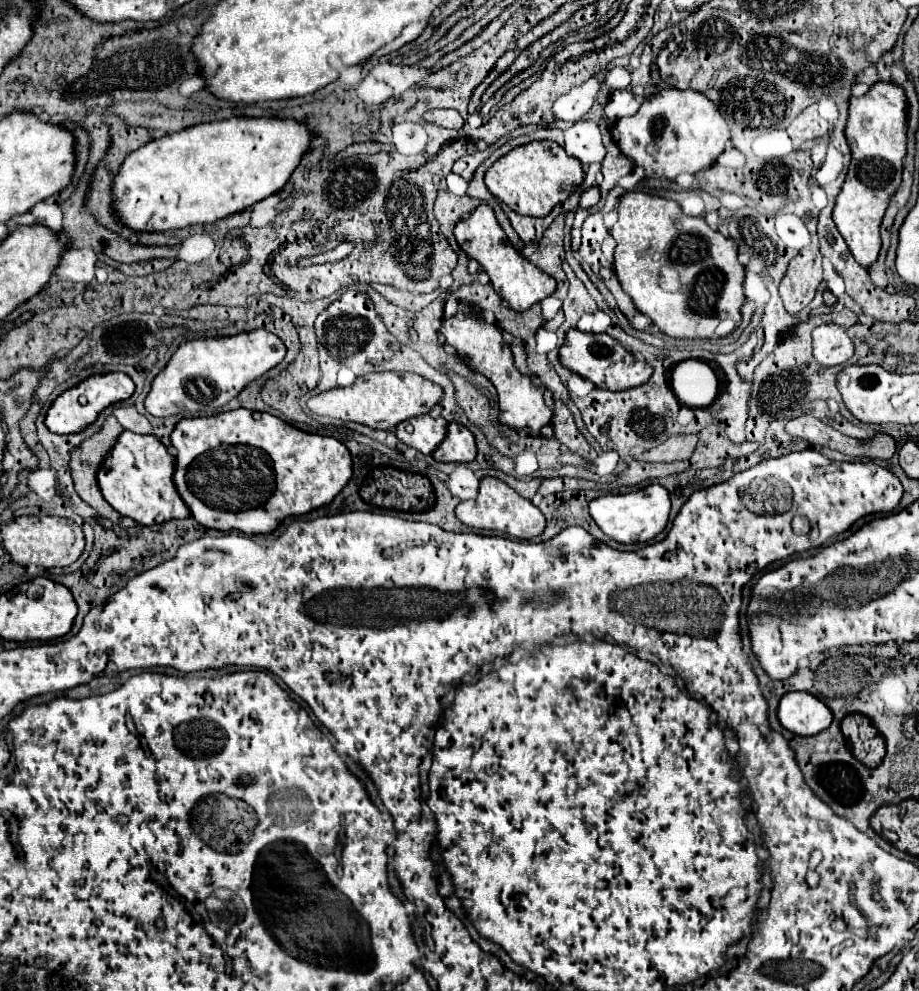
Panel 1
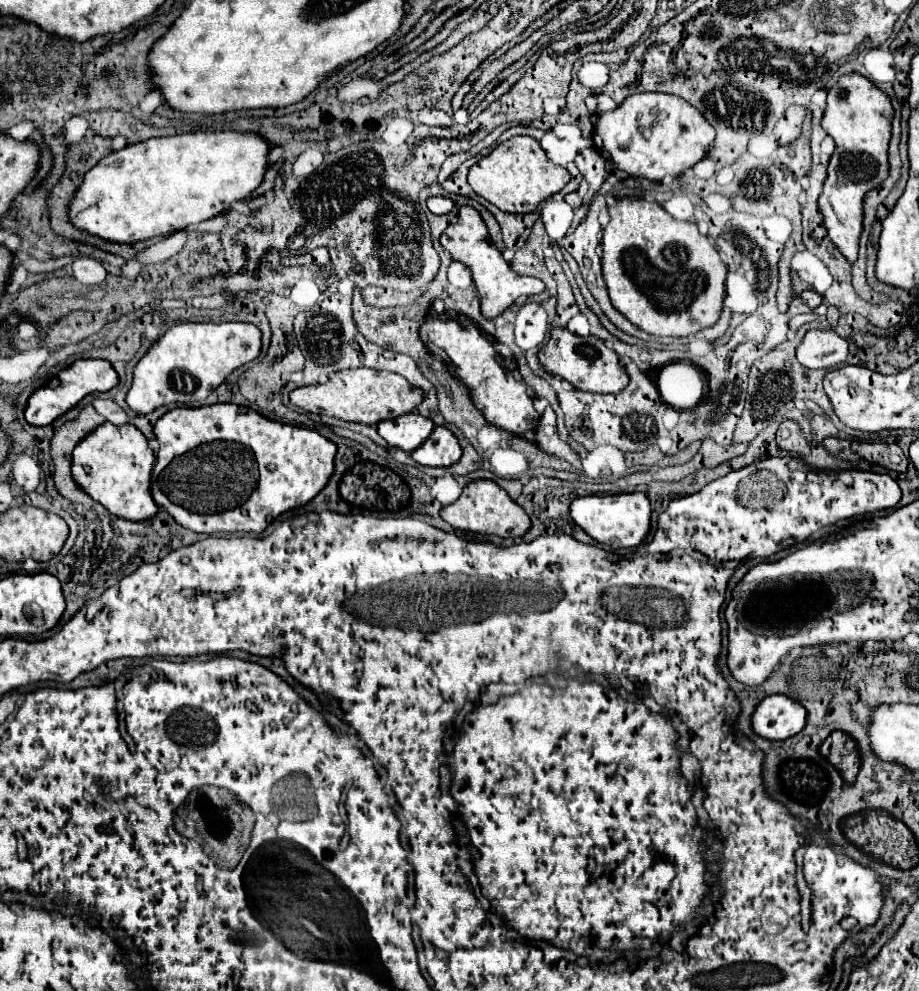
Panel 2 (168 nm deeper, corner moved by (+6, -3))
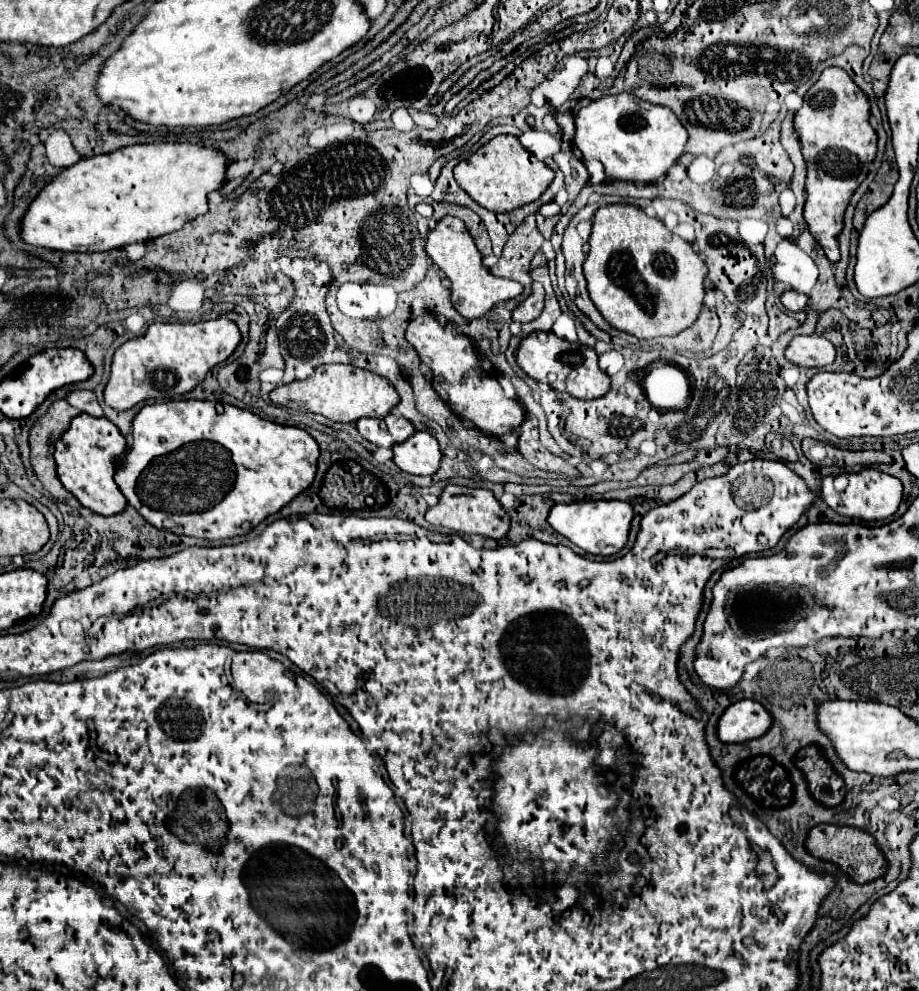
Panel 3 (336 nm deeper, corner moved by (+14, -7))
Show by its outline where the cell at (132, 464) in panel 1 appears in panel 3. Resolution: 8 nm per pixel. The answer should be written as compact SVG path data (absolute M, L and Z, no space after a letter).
M78 414L72 418L68 430L54 442L54 460L56 474L64 488L74 494L82 506L92 512L112 516L124 510L126 498L114 482L116 462L126 450L126 440L120 430L106 418L94 418L90 414Z

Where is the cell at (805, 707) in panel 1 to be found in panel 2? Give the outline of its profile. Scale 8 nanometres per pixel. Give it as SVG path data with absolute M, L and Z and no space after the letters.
M784 694L766 696L752 714L754 732L768 740L788 740L806 726L806 708Z

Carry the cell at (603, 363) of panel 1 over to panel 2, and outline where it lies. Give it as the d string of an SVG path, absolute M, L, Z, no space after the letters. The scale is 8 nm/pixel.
M566 328L550 330L550 340L538 352L538 358L550 374L572 382L578 390L616 394L616 392L624 390L630 380L626 368L620 364L618 354L612 348L608 348L604 344L604 340L600 340L596 336L578 336L578 334L568 332Z

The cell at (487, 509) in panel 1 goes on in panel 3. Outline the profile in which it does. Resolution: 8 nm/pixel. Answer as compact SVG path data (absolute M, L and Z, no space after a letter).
M448 484L442 490L438 504L428 508L426 520L434 526L442 526L442 528L448 528L458 534L480 534L480 536L494 538L494 540L504 538L510 528L508 514L504 512L504 508L500 506L500 502L494 498L494 494L490 490L464 488L464 486L456 486L456 484Z

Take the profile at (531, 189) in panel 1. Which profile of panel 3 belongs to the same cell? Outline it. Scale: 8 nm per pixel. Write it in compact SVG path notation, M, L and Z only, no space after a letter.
M500 134L484 144L470 158L460 160L454 166L454 178L464 192L472 196L482 208L490 212L512 212L512 208L520 208L540 198L540 194L554 180L554 172L538 158L532 158L520 140L510 134Z

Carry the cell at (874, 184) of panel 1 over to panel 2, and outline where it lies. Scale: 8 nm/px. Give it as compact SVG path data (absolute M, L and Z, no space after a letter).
M846 74L828 90L822 128L834 138L836 150L828 164L828 178L820 194L820 212L830 240L848 262L856 262L864 230L864 196L888 178L888 144L892 138L894 108L890 96L860 74Z

